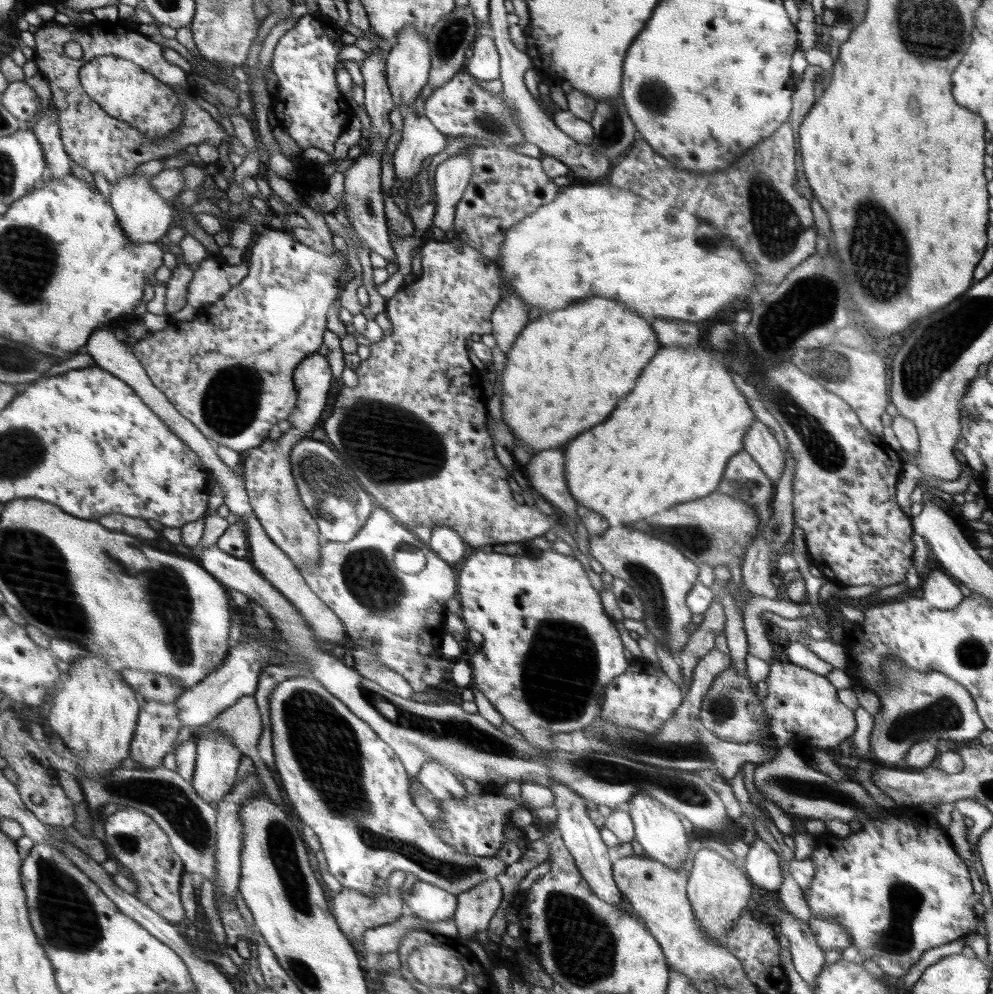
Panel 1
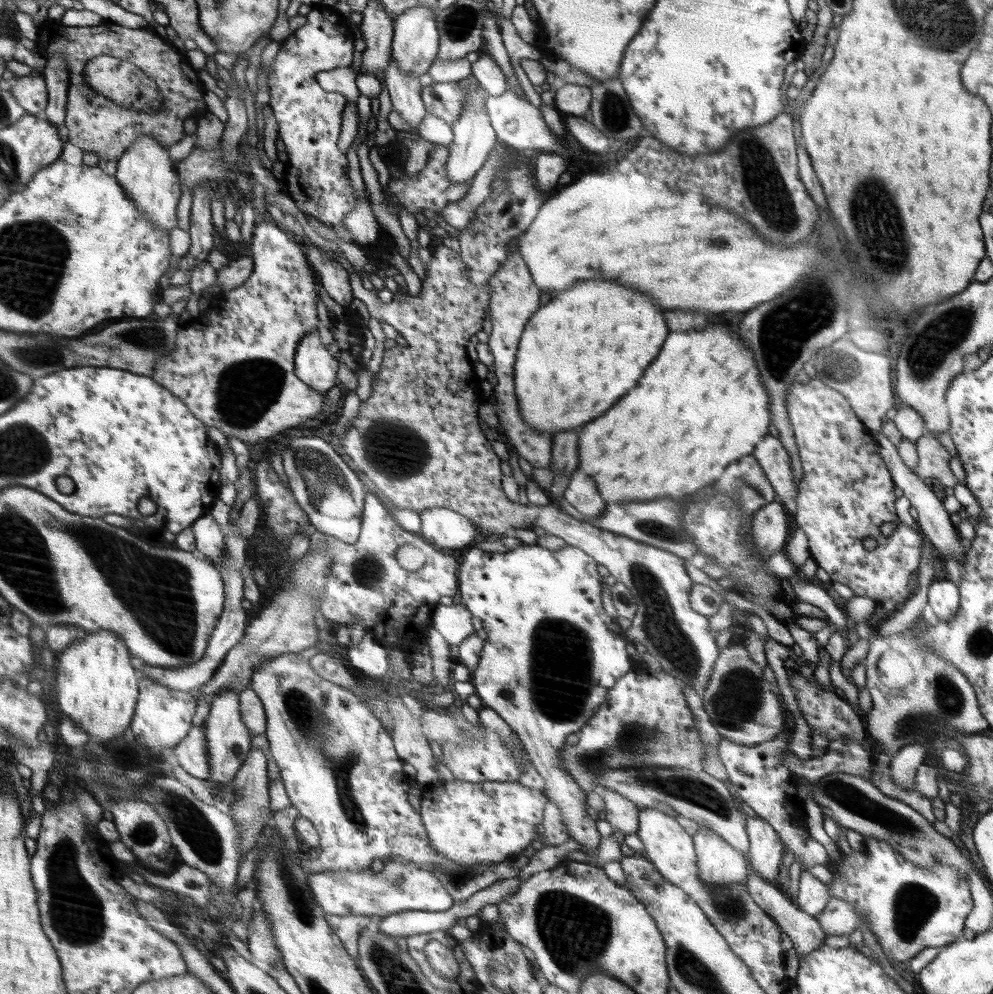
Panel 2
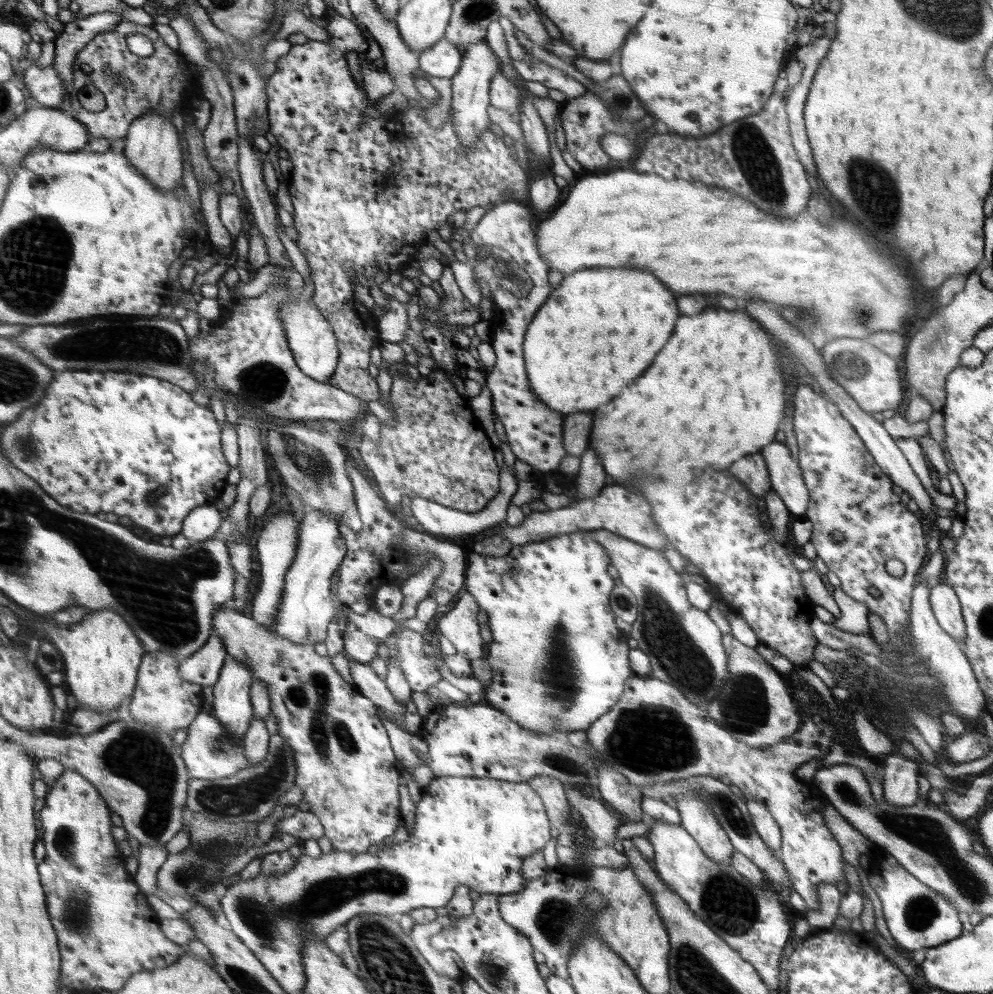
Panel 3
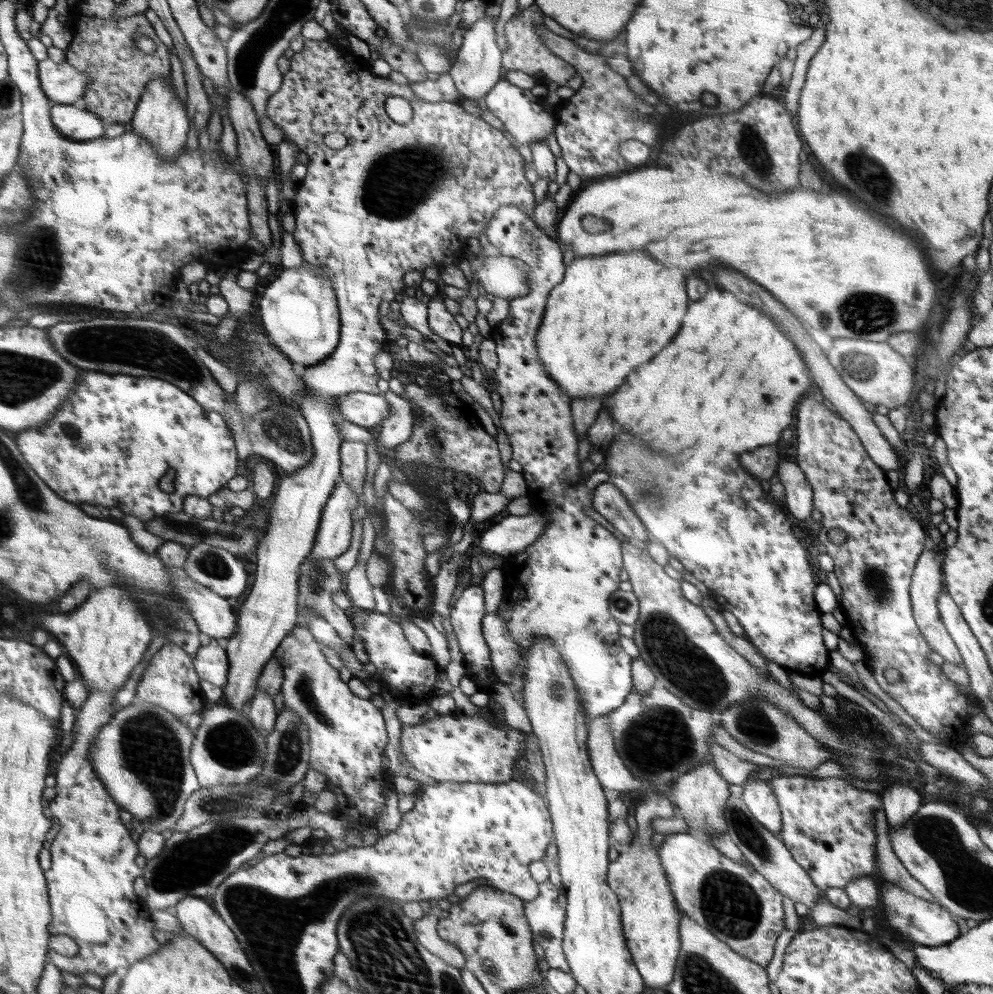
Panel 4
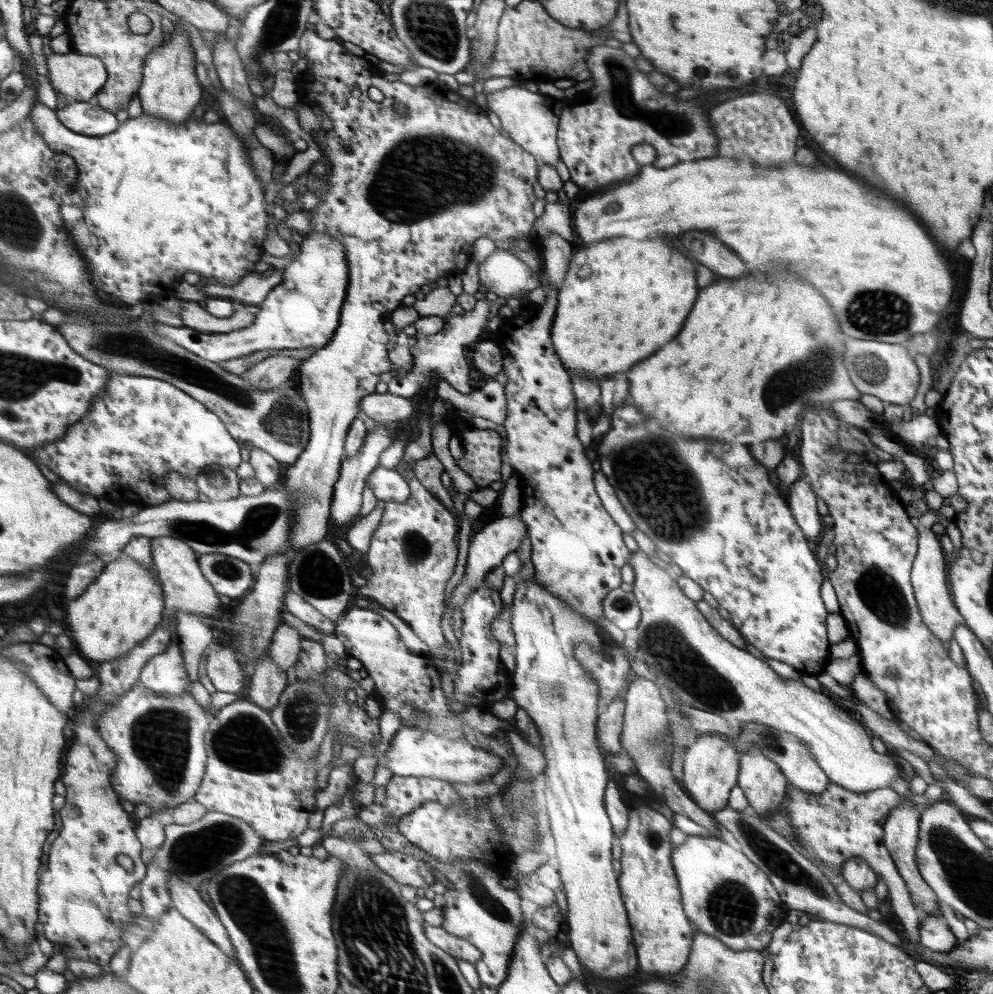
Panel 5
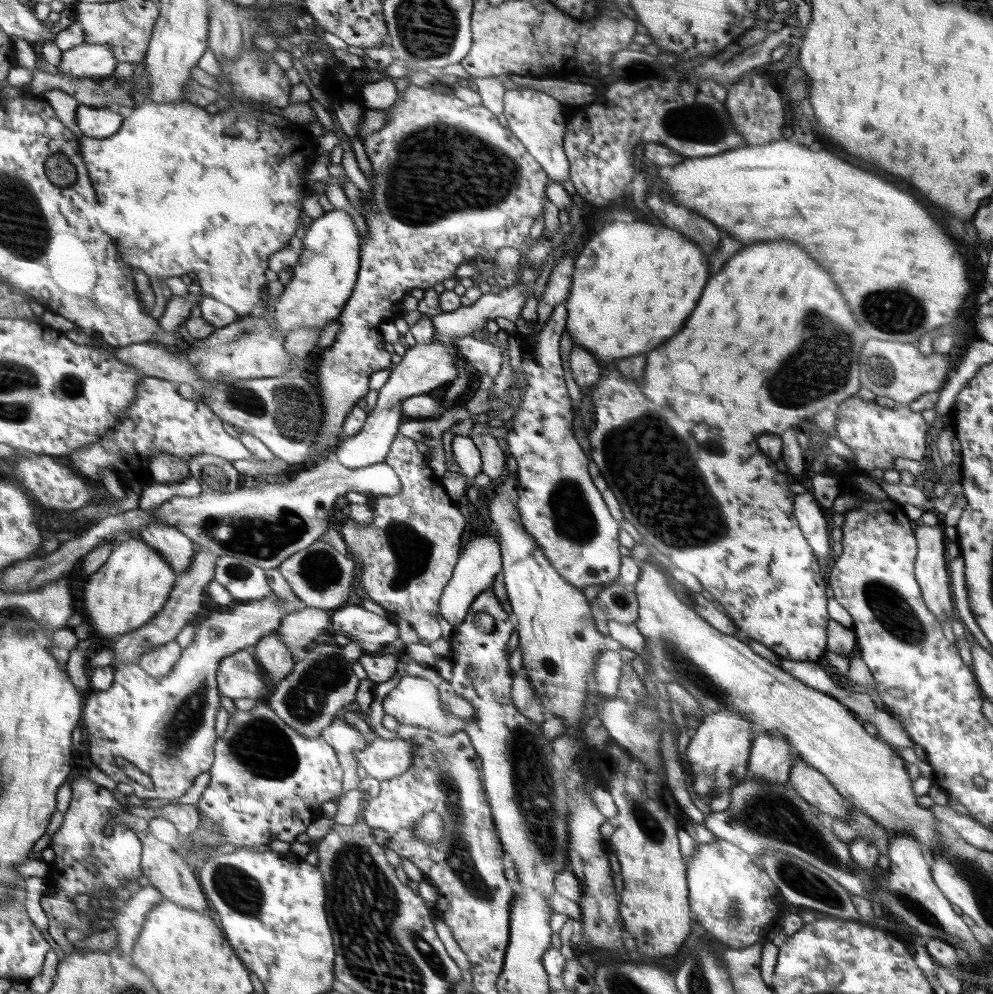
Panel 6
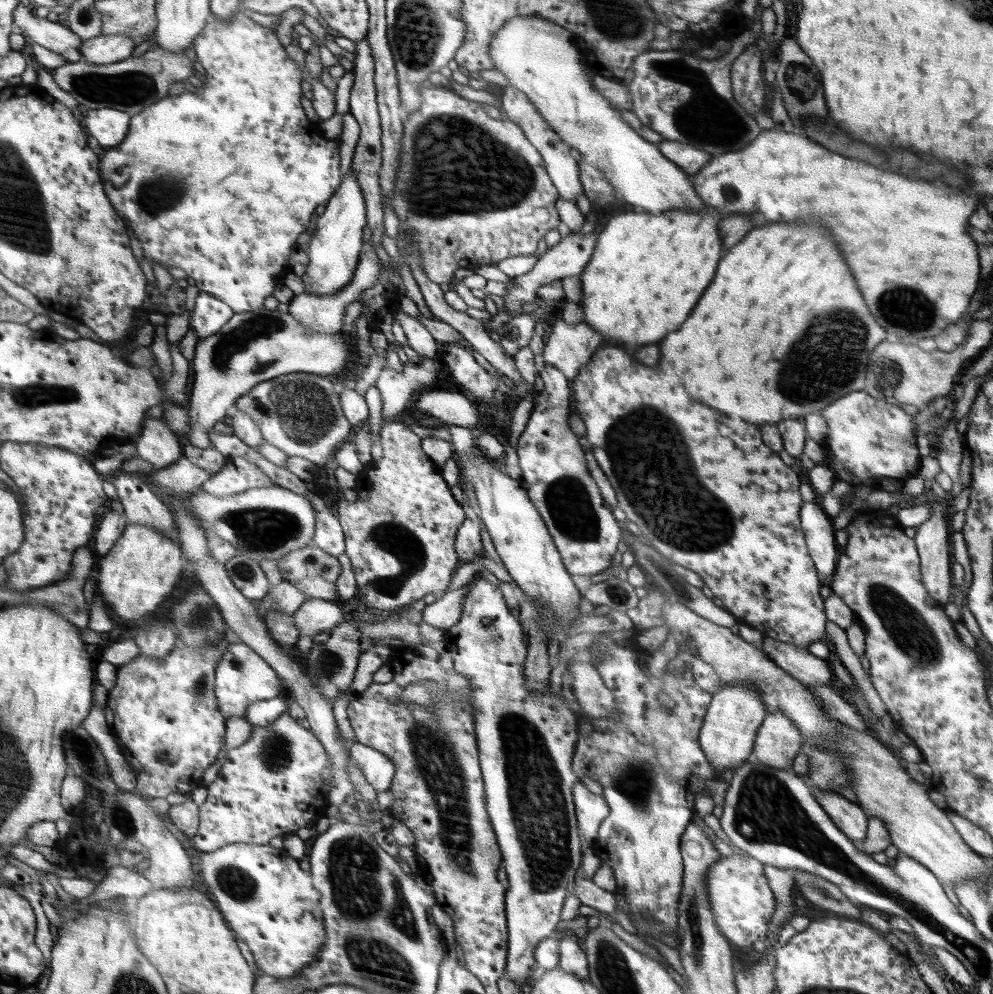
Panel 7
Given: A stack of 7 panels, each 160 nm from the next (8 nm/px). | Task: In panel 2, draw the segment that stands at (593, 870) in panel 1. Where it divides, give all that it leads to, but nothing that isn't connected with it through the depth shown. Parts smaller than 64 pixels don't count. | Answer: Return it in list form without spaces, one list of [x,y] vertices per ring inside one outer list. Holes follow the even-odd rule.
[[[535,543],[534,545],[522,544],[520,547],[516,547],[515,550],[505,554],[491,554],[490,552],[484,552],[477,546],[472,548],[466,548],[466,554],[464,554],[464,562],[462,566],[462,582],[460,584],[460,590],[462,592],[462,604],[467,606],[467,609],[483,621],[484,628],[488,635],[488,639],[483,641],[483,649],[479,656],[478,666],[471,673],[471,681],[474,684],[475,694],[480,697],[480,701],[483,706],[493,708],[502,720],[512,727],[512,730],[519,735],[519,739],[523,744],[523,748],[529,755],[529,760],[534,765],[534,768],[538,771],[538,774],[544,778],[545,788],[543,793],[548,795],[554,801],[554,804],[559,807],[561,817],[568,831],[568,837],[570,839],[579,842],[581,851],[586,854],[594,852],[601,841],[601,835],[596,829],[595,820],[589,815],[587,806],[585,805],[586,792],[581,789],[581,786],[575,781],[575,778],[565,769],[565,766],[561,763],[561,748],[565,746],[566,737],[568,734],[578,733],[580,729],[588,725],[590,718],[596,714],[598,707],[608,698],[608,690],[614,688],[614,684],[617,684],[618,678],[624,676],[630,672],[632,668],[632,662],[630,662],[630,656],[626,652],[626,640],[624,640],[624,633],[618,622],[614,622],[602,608],[602,586],[600,586],[600,574],[596,570],[596,560],[592,559],[591,555],[587,552],[580,550],[577,546],[567,544],[561,550],[546,550],[546,548]]]

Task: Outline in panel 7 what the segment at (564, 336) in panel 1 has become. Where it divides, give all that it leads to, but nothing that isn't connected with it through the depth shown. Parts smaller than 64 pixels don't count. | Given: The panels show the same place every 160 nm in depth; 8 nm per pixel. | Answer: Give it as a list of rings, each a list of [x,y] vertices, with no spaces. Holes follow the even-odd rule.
[[[678,209],[658,214],[646,210],[644,214],[624,212],[612,218],[606,228],[598,232],[596,248],[581,274],[583,321],[600,330],[608,342],[634,346],[658,342],[666,334],[678,330],[716,274],[722,252],[716,224],[718,218],[714,212],[684,212]]]

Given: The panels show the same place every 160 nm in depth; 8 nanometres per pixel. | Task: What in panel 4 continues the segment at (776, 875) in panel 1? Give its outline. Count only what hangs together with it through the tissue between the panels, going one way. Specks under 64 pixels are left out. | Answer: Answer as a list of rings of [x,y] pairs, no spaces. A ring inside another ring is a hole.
[[[749,779],[743,784],[744,791],[741,799],[745,802],[748,810],[754,818],[766,830],[774,835],[781,831],[781,810],[774,793],[769,787],[770,780],[752,781]]]

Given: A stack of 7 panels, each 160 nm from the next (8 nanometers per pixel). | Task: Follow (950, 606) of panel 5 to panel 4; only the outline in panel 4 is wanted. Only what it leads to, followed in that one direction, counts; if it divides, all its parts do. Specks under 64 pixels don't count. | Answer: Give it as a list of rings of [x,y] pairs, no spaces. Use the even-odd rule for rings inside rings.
[[[926,548],[922,552],[922,555],[919,556],[909,587],[913,616],[924,640],[931,646],[931,650],[940,654],[946,662],[960,664],[963,662],[963,658],[961,657],[956,643],[952,640],[948,631],[946,631],[937,607],[938,596],[945,591],[941,563],[942,561],[939,555],[936,555],[936,552],[931,550],[931,548]]]

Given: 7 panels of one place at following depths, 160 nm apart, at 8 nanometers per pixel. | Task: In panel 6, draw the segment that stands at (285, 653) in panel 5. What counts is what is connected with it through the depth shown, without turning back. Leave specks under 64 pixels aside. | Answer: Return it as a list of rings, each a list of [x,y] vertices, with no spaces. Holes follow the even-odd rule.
[[[310,606],[292,610],[283,624],[279,627],[277,634],[293,654],[299,656],[313,640],[326,635],[331,629],[332,611],[323,608],[312,608]]]

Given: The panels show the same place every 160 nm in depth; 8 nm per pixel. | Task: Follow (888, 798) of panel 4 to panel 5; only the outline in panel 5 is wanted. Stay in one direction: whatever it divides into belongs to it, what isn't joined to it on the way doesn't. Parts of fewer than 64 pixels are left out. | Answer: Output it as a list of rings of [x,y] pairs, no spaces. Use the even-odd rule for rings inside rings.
[[[904,799],[895,809],[890,811],[886,824],[883,826],[883,836],[885,837],[885,847],[888,849],[900,876],[904,879],[908,890],[912,894],[917,894],[922,898],[922,911],[925,916],[938,915],[936,908],[939,908],[937,894],[926,884],[926,881],[920,876],[916,864],[916,849],[918,846],[919,822],[921,810],[917,808],[912,799]]]

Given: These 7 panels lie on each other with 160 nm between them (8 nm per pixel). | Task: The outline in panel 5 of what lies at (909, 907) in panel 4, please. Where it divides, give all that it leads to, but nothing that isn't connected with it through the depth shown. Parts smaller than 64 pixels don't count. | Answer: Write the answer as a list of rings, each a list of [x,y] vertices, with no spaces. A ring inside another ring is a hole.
[[[928,915],[922,919],[918,936],[920,944],[934,952],[950,952],[957,945],[947,921],[938,915]]]

